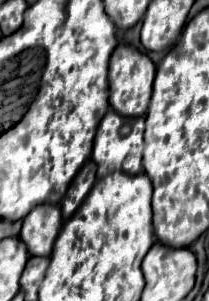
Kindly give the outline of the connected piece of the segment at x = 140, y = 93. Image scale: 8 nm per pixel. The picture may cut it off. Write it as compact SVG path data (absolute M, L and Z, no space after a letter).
M120 44L116 46L112 58L110 58L110 106L126 118L138 118L146 112L150 96L152 96L152 82L156 76L156 66L154 62L142 54L140 50L136 50L134 46L126 46Z

